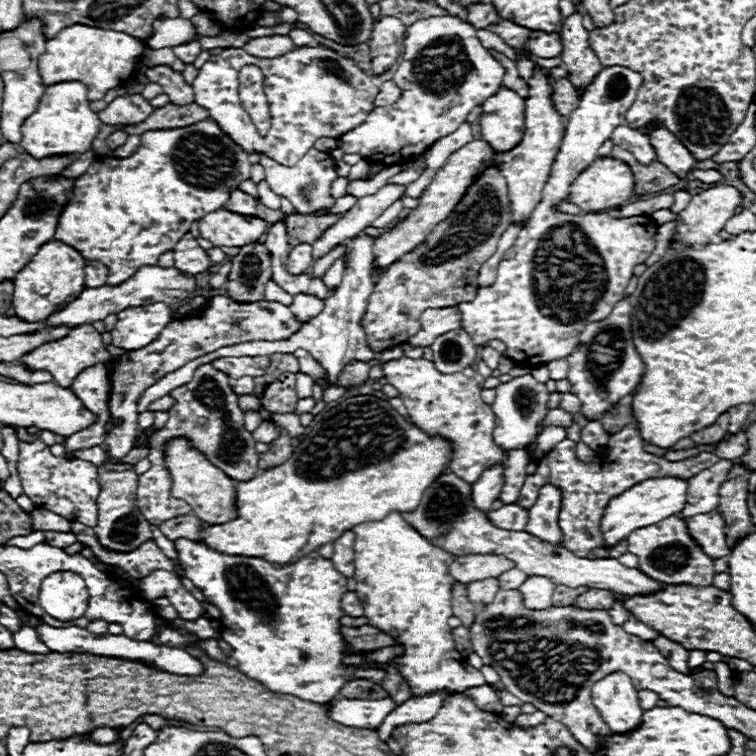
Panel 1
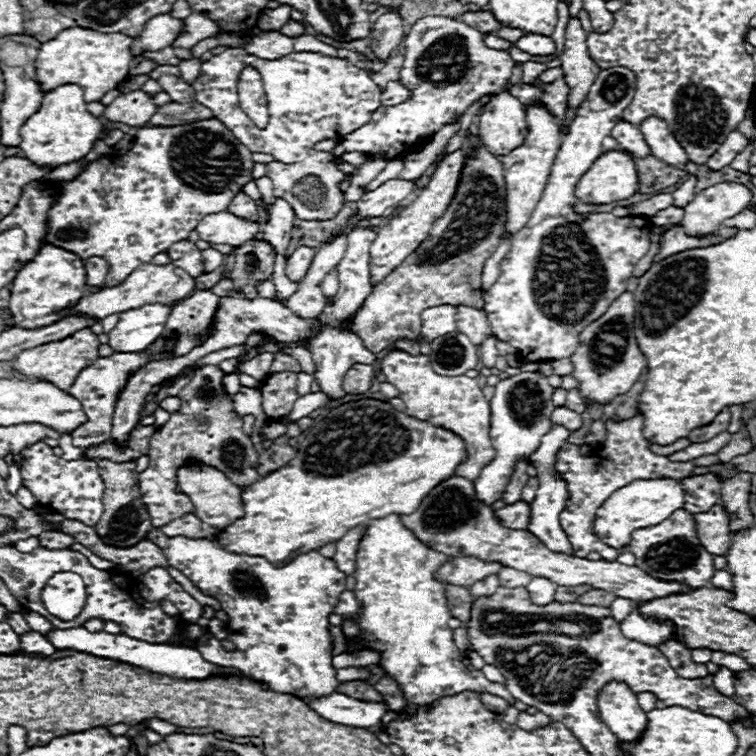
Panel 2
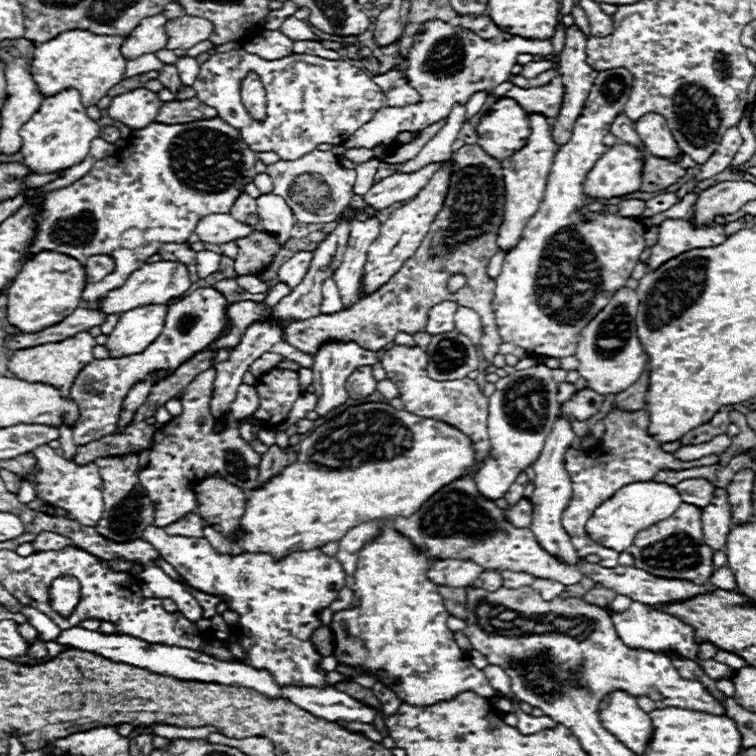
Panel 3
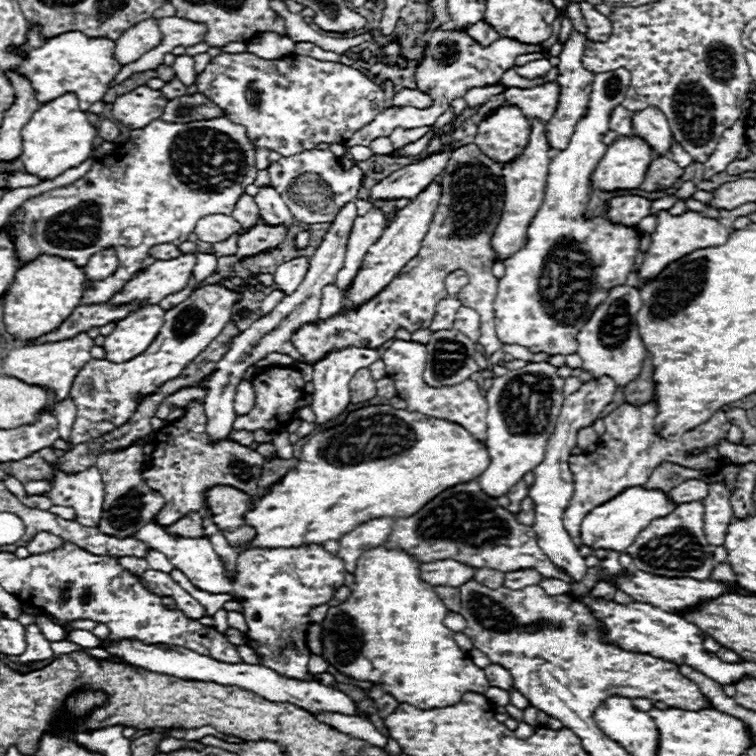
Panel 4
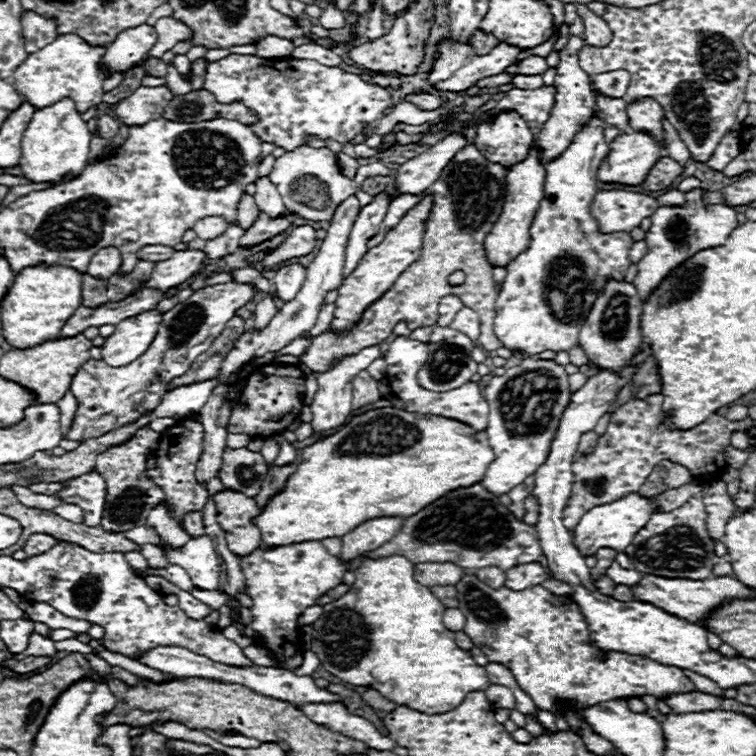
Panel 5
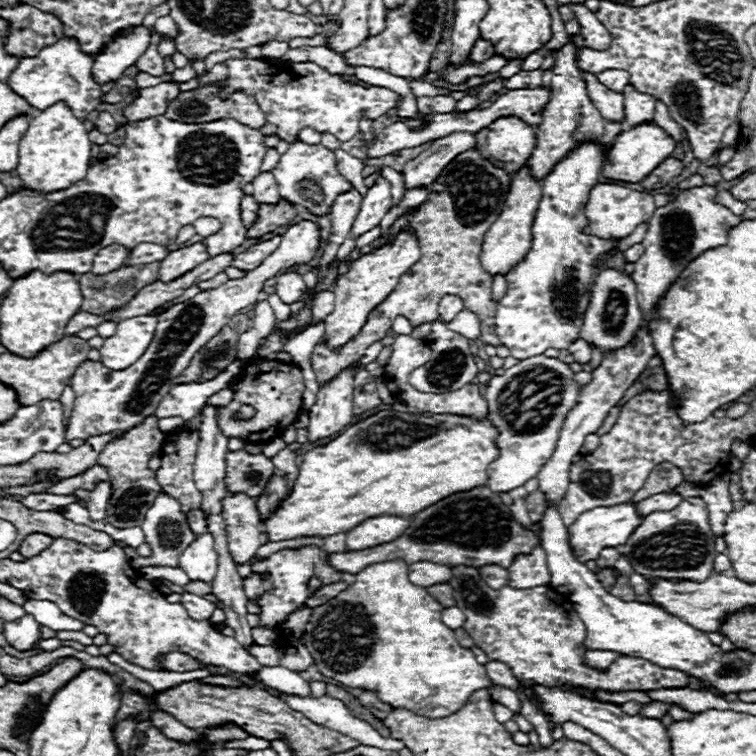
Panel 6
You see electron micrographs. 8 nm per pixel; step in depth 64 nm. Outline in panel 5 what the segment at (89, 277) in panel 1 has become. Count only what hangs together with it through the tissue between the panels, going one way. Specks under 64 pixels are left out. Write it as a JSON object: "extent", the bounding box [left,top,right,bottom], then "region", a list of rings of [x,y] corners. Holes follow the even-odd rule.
{"extent":[88,248,122,278],"region":[[[102,248],[96,252],[96,256],[90,260],[88,274],[94,278],[108,278],[116,274],[122,266],[122,254],[118,248]]]}

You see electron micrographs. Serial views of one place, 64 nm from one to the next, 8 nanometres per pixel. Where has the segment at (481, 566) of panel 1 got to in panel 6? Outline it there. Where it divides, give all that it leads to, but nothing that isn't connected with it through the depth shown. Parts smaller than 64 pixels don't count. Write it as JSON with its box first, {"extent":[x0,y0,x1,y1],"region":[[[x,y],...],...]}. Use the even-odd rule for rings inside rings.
{"extent":[408,562,452,586],"region":[[[414,562],[408,564],[408,578],[416,586],[432,586],[432,584],[444,584],[448,578],[452,578],[450,566],[436,564],[436,562]]]}

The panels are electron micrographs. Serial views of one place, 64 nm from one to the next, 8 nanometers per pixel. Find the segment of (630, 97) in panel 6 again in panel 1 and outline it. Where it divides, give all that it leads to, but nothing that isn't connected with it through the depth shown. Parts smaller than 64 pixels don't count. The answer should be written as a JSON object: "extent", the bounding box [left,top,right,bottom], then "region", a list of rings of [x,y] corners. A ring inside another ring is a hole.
{"extent":[648,124,696,178],"region":[[[664,124],[654,126],[648,132],[648,138],[652,142],[652,148],[654,148],[658,160],[664,166],[672,168],[672,172],[676,172],[680,178],[686,178],[688,172],[696,166],[696,160],[692,158],[688,148],[684,148],[680,144],[680,140],[676,140],[676,136],[672,136],[672,132],[668,132],[668,128]]]}

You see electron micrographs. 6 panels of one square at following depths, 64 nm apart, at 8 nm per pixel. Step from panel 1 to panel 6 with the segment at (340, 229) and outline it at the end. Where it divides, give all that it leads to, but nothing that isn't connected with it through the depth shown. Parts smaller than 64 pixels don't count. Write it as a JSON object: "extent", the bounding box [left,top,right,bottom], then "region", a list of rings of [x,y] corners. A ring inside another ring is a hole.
{"extent":[402,132,476,188],"region":[[[454,132],[440,140],[434,140],[426,152],[404,166],[402,172],[408,188],[430,186],[446,164],[470,148],[476,148],[476,136],[470,132]]]}

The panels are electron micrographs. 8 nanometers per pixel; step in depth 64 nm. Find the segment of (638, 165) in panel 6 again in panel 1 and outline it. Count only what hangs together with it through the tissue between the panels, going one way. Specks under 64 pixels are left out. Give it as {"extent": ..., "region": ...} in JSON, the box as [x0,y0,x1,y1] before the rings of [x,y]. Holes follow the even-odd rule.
{"extent":[570,156,634,212],"region":[[[604,156],[594,160],[574,182],[570,188],[570,202],[578,204],[584,212],[596,212],[604,208],[616,208],[626,202],[634,194],[634,174],[630,166],[612,156]]]}

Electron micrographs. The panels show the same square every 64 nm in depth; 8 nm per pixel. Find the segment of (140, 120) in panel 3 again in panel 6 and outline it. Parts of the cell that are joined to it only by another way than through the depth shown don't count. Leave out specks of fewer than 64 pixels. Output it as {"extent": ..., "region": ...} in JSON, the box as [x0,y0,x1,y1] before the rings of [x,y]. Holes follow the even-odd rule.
{"extent":[124,82,180,122],"region":[[[162,82],[156,86],[144,88],[140,90],[138,100],[124,106],[124,116],[128,122],[160,116],[164,114],[168,102],[172,102],[178,94],[180,94],[178,82]]]}

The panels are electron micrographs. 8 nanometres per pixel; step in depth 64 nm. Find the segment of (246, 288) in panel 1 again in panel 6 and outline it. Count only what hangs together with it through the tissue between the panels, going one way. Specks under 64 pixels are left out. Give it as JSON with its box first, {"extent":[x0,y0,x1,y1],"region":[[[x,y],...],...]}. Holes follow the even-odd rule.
{"extent":[248,200,298,238],"region":[[[278,200],[278,204],[260,204],[258,220],[248,230],[248,238],[260,238],[262,234],[274,232],[278,226],[288,224],[298,214],[298,206],[288,200]]]}

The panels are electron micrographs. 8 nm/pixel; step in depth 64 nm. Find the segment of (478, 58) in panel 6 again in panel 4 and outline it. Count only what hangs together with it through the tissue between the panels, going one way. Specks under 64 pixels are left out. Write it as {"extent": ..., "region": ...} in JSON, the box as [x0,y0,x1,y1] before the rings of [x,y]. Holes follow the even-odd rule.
{"extent":[468,22,500,46],"region":[[[480,22],[480,24],[474,24],[472,28],[468,28],[468,36],[472,36],[476,42],[480,42],[480,46],[490,46],[492,42],[496,42],[500,36],[488,28],[488,24]]]}

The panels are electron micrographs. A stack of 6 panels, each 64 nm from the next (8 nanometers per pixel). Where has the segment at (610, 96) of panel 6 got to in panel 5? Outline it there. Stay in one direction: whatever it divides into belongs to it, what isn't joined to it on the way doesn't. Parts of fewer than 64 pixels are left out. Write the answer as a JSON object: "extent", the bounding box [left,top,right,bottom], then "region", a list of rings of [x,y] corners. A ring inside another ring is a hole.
{"extent":[594,92,628,130],"region":[[[594,92],[596,98],[596,106],[600,110],[600,118],[610,124],[616,126],[620,130],[628,128],[628,116],[626,116],[626,104],[622,98],[606,98],[598,92]]]}

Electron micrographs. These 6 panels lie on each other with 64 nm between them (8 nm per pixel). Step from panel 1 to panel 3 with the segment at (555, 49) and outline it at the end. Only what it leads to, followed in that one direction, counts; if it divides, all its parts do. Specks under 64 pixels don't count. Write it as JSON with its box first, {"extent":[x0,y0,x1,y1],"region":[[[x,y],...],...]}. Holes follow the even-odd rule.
{"extent":[342,20,552,150],"region":[[[442,20],[426,22],[424,32],[414,36],[414,50],[408,56],[406,70],[408,84],[412,84],[412,88],[416,88],[420,96],[424,96],[424,102],[402,108],[380,108],[380,112],[376,112],[376,116],[360,130],[356,130],[342,146],[374,148],[378,144],[386,144],[388,150],[394,150],[394,138],[398,132],[424,130],[440,118],[446,118],[454,104],[466,104],[474,92],[494,90],[498,84],[506,82],[518,54],[550,56],[552,44],[550,40],[520,40],[520,36],[514,36],[510,40],[486,42],[462,26],[450,26]]]}

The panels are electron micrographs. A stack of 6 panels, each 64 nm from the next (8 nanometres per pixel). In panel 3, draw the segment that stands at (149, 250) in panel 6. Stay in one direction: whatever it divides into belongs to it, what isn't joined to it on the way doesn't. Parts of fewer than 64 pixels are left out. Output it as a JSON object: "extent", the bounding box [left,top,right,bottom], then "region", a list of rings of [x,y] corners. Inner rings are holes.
{"extent":[158,244,198,283],"region":[[[164,244],[158,254],[162,256],[162,260],[180,260],[182,264],[188,264],[190,270],[190,280],[194,283],[198,280],[196,276],[196,252],[190,250],[186,244]]]}

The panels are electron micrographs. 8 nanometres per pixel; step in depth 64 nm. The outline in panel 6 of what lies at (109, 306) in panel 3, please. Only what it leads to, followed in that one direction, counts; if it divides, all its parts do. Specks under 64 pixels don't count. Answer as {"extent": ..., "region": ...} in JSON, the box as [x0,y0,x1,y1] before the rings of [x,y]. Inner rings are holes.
{"extent":[158,242,208,280],"region":[[[196,242],[192,246],[184,246],[178,248],[174,252],[170,252],[162,262],[160,262],[160,276],[158,280],[174,280],[178,276],[182,276],[184,272],[190,272],[192,268],[196,268],[198,264],[202,264],[204,260],[208,260],[208,250],[206,250],[206,242]]]}

